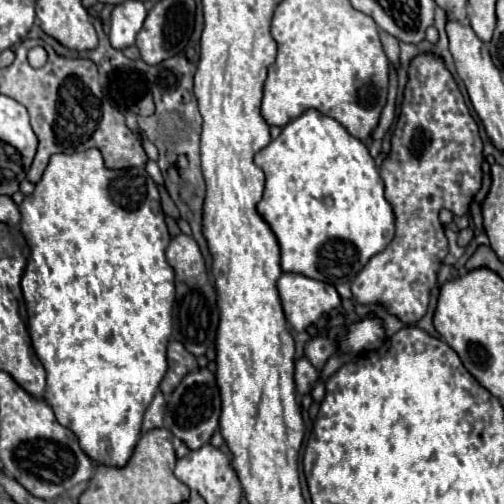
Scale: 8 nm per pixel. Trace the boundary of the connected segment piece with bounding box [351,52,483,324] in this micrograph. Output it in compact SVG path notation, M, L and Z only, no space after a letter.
M433 52L417 54L417 56L411 60L411 64L409 64L409 80L407 80L407 86L405 86L405 92L403 92L401 112L403 112L403 116L399 116L399 120L397 120L397 130L395 130L393 136L391 136L391 152L387 154L387 158L383 160L383 164L381 164L381 168L379 168L381 178L383 178L383 182L385 182L385 198L393 204L393 210L395 210L395 226L397 226L395 238L391 240L391 244L389 244L383 252L375 254L375 256L365 264L365 268L363 268L363 270L357 274L357 278L351 282L351 292L353 292L353 296L355 296L357 302L361 302L361 304L385 304L385 306L389 308L391 314L399 316L401 322L405 322L405 324L415 324L417 320L423 318L423 314L425 314L425 310L427 310L427 304L429 304L429 290L435 286L435 282L437 282L437 270L439 270L443 258L447 256L447 236L445 236L445 232L443 232L443 224L439 222L439 212L441 212L443 208L447 208L447 210L453 210L453 212L455 212L455 210L461 210L461 214L467 214L467 210L469 210L469 206L471 206L471 200L473 200L475 194L481 190L481 178L483 178L483 170L481 170L481 166L483 166L483 142L481 142L481 138L479 138L479 134L477 134L477 124L475 124L473 116L471 116L469 110L467 110L467 104L465 104L465 100L463 100L463 94L459 92L459 86L457 86L453 74L445 68L443 58L437 56L437 54L433 54Z

